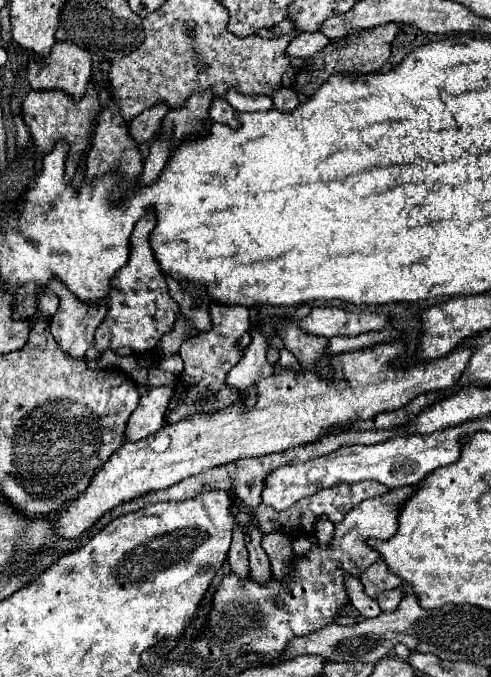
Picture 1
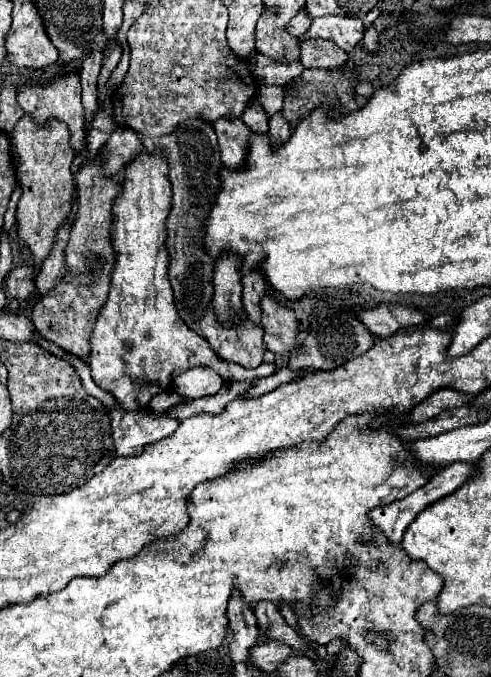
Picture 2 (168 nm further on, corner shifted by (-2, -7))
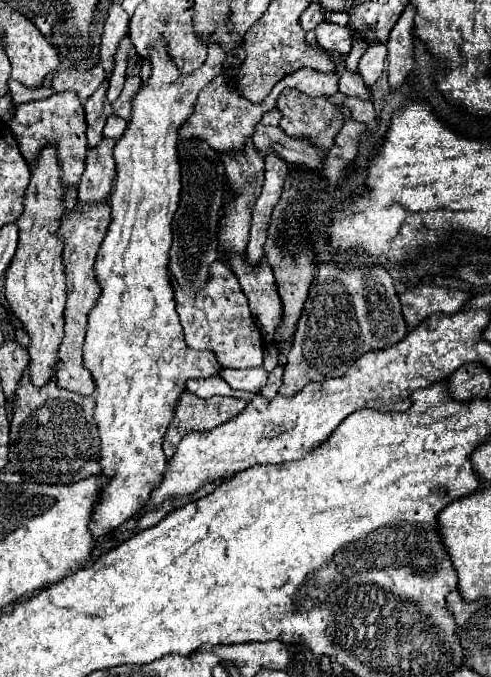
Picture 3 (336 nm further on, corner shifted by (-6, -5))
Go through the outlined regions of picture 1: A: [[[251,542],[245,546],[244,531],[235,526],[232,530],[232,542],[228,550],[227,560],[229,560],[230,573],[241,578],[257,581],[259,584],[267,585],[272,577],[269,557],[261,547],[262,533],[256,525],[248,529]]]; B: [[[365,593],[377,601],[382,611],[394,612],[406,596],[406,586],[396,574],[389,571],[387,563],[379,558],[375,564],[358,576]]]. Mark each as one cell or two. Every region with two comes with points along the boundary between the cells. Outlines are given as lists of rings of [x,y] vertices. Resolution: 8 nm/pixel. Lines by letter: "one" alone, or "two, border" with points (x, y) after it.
A: two, border (247, 547), (247, 562), (250, 576)
B: two, border (402, 584), (378, 592), (375, 598)

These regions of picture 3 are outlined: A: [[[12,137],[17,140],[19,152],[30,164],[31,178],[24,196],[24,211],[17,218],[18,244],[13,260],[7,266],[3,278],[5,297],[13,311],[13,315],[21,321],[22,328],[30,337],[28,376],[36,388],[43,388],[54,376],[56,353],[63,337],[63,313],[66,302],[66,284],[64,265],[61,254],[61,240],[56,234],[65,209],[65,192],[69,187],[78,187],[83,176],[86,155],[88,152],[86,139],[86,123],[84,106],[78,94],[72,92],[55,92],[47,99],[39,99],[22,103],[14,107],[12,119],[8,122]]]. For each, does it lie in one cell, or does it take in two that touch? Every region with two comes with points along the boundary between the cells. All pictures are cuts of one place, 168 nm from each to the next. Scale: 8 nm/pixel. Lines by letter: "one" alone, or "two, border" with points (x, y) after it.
A: two, border (30, 164), (45, 146), (52, 145), (58, 161), (60, 182), (65, 190)

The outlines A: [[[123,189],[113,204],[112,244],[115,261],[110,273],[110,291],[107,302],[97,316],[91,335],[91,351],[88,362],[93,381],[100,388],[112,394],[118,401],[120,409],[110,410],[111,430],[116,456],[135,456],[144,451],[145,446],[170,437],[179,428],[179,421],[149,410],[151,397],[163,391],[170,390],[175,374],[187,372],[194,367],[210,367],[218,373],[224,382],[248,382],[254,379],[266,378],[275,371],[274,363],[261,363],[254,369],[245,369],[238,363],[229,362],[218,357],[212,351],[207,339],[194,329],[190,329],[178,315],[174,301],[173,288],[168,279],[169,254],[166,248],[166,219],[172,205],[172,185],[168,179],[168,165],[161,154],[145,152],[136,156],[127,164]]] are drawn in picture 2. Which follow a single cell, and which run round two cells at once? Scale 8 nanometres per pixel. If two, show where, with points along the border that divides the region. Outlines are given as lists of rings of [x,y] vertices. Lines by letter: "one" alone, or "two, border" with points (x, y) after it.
A: one

